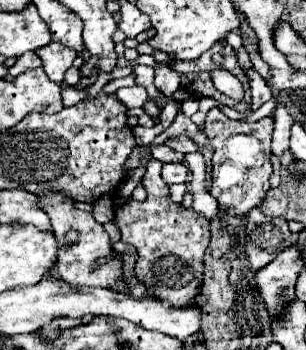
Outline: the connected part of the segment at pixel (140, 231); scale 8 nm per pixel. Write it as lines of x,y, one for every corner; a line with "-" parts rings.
152,158
142,178
148,198
144,202
128,200
126,206
116,212
114,222
122,232
122,242
134,246
138,252
138,264
134,268
136,278
152,292
152,296
168,298
168,302
184,306
200,294
204,278
202,258
210,244
210,228
202,214
170,202
168,184
162,180
160,170
162,162

